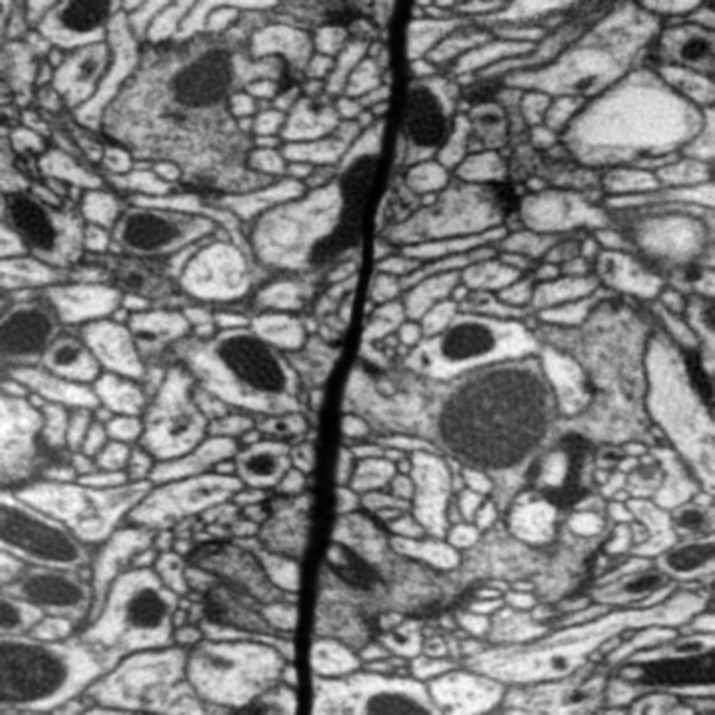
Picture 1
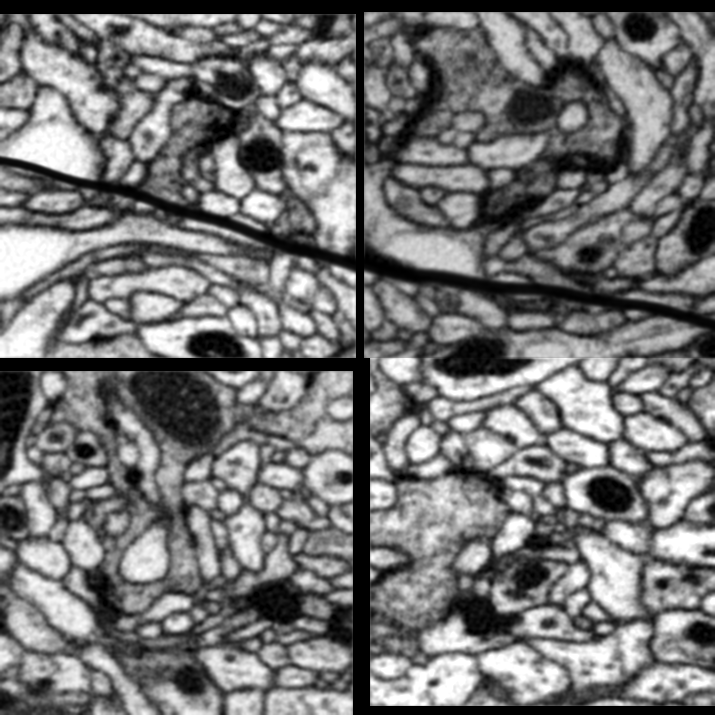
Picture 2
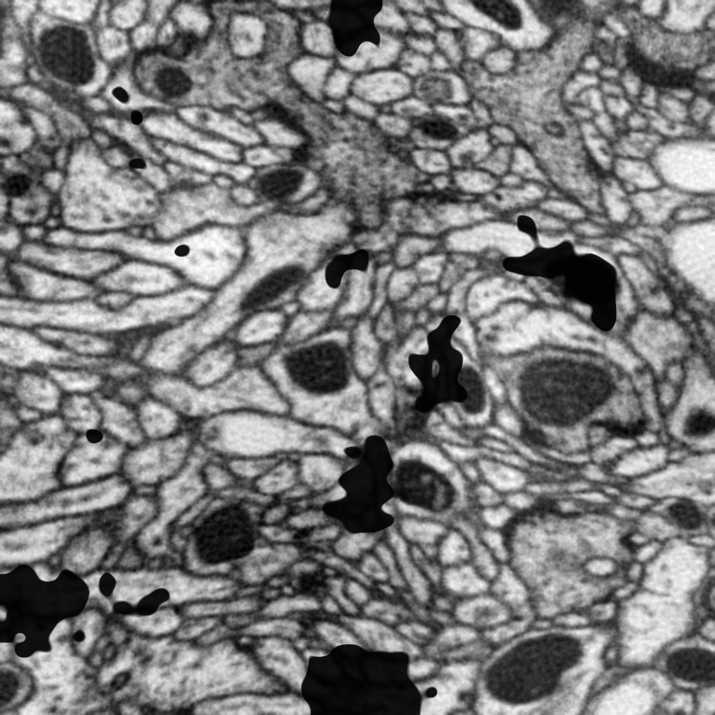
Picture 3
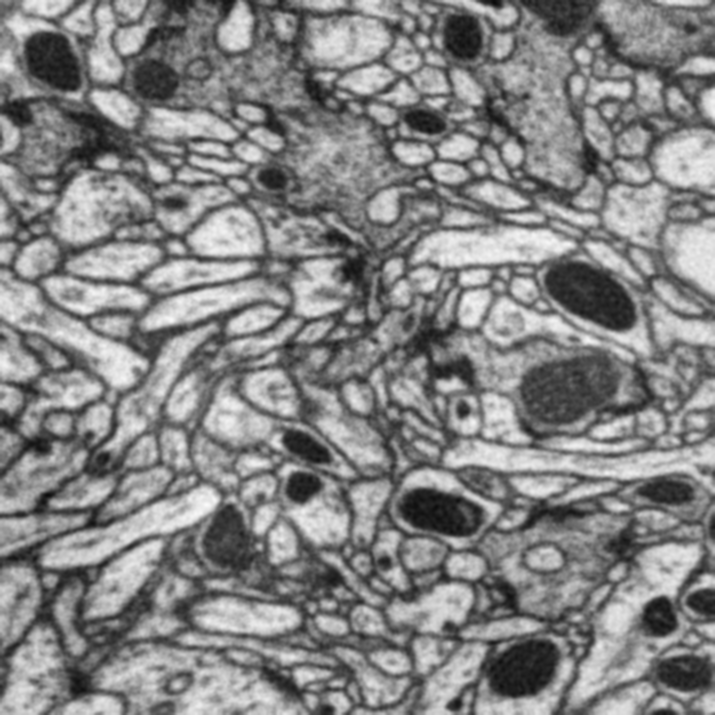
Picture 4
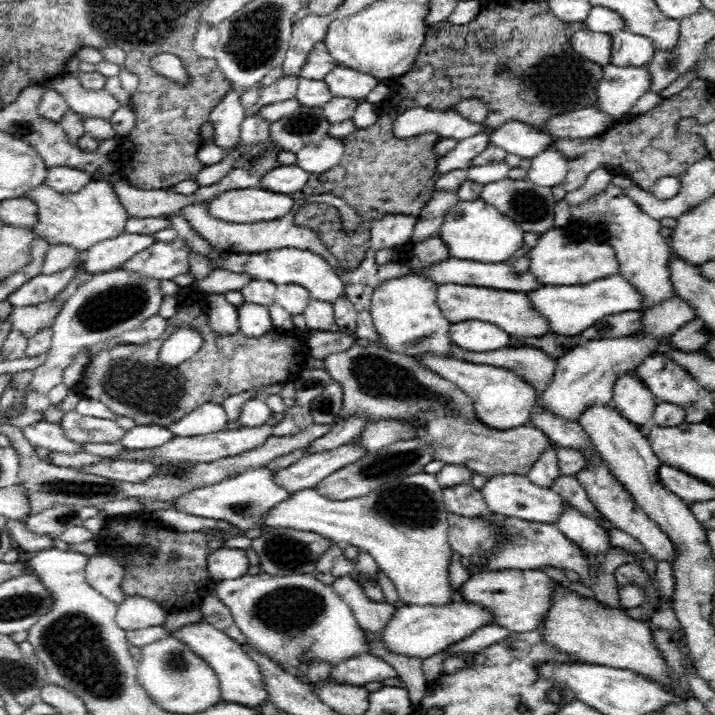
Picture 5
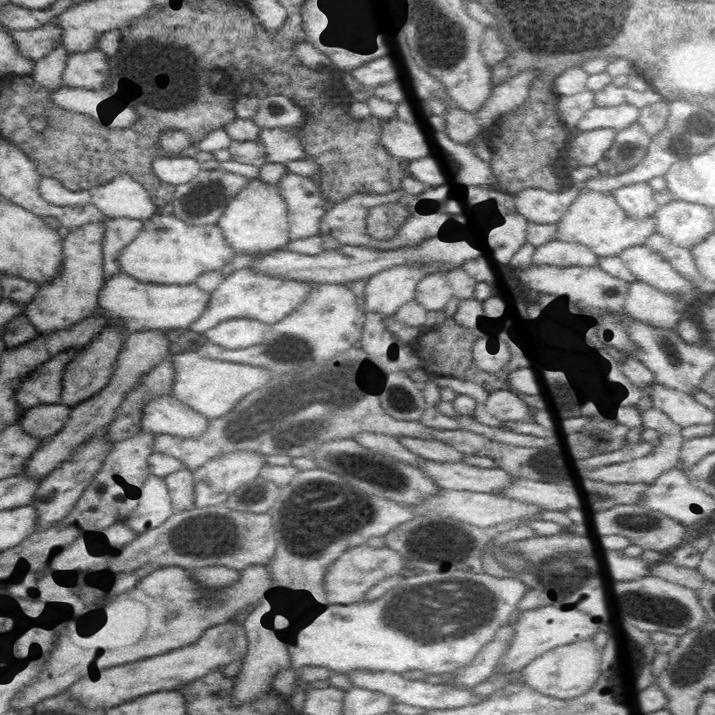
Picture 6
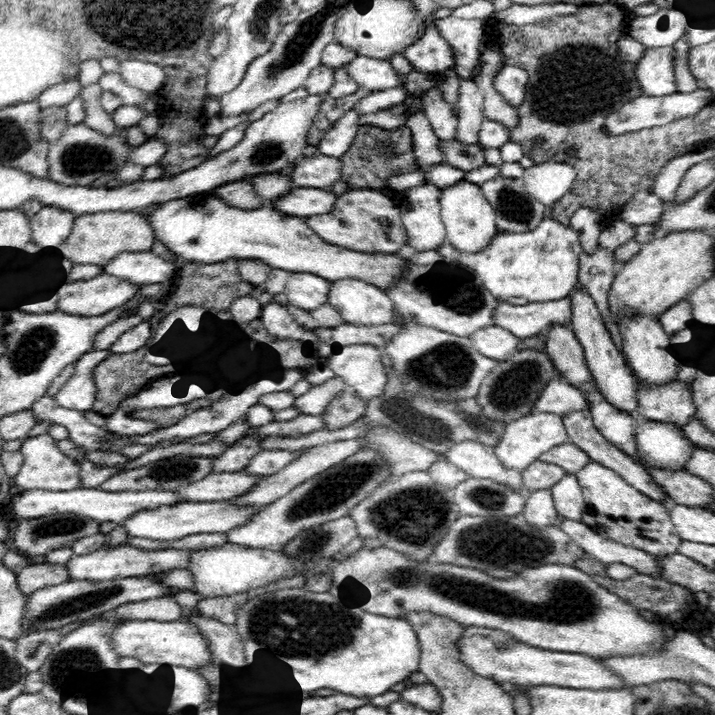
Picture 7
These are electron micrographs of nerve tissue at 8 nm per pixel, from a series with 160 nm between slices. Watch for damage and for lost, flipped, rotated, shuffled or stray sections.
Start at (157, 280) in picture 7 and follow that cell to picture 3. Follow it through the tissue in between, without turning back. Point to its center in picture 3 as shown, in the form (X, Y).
(647, 287)

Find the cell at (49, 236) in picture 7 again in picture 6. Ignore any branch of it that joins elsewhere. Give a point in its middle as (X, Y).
(637, 202)

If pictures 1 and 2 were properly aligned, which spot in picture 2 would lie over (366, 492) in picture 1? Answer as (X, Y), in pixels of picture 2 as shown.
(309, 500)

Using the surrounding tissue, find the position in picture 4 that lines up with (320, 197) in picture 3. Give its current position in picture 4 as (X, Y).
(323, 193)

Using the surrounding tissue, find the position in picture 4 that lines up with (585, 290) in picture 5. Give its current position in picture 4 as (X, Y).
(129, 289)

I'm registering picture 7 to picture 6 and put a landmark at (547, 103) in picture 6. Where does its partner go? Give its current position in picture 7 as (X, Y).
(161, 97)

